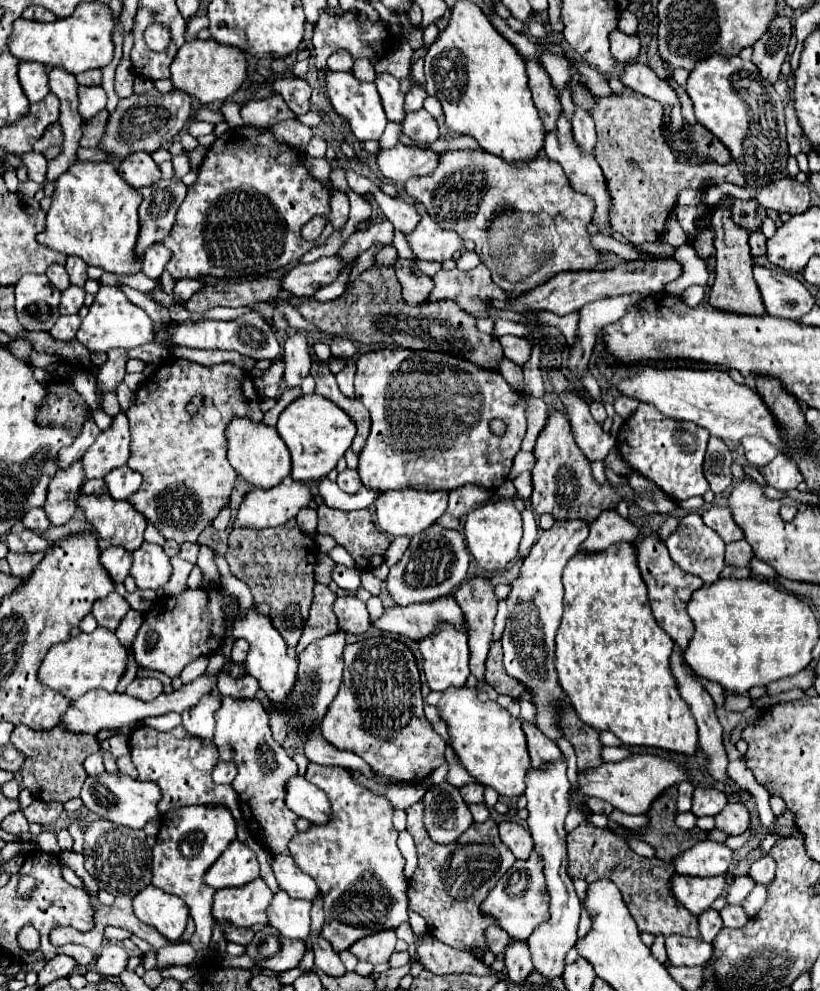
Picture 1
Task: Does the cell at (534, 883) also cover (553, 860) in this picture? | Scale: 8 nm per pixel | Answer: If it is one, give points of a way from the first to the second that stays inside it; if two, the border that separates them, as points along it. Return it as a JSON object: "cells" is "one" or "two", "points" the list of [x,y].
{"cells":"two","points":[[527,939],[540,924],[549,920],[549,896],[543,873],[543,865],[541,865],[540,856],[533,853]]}

